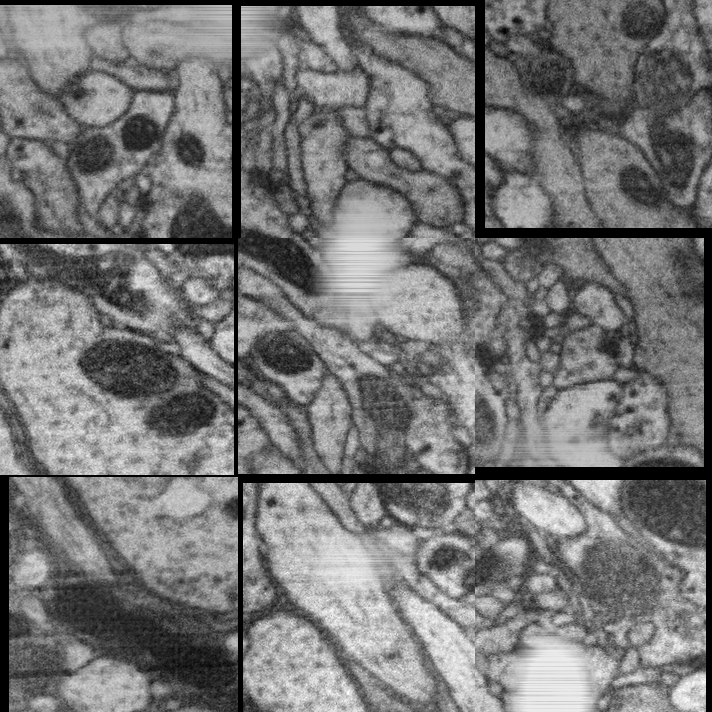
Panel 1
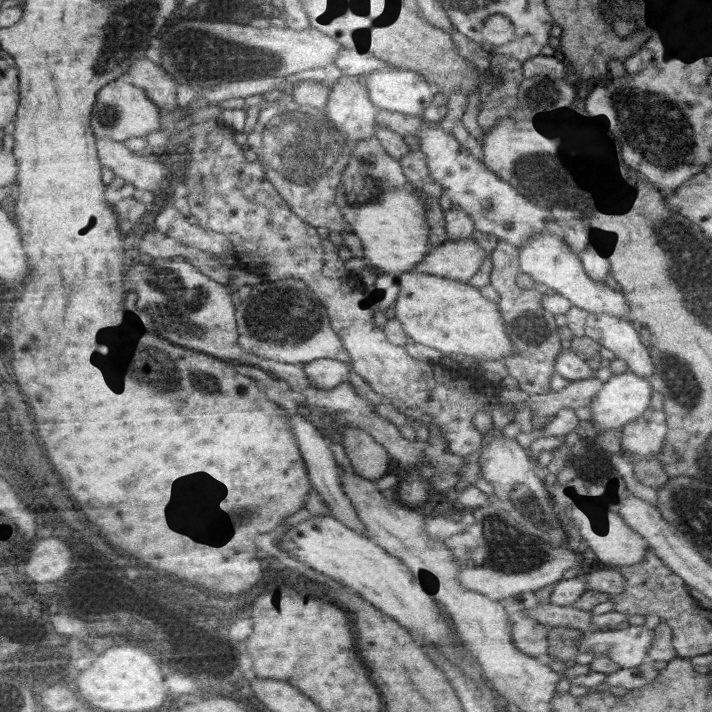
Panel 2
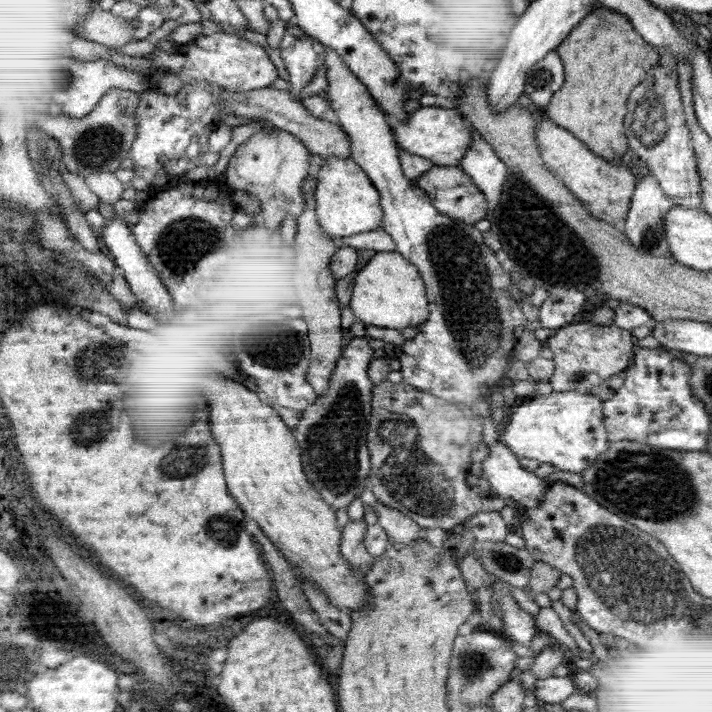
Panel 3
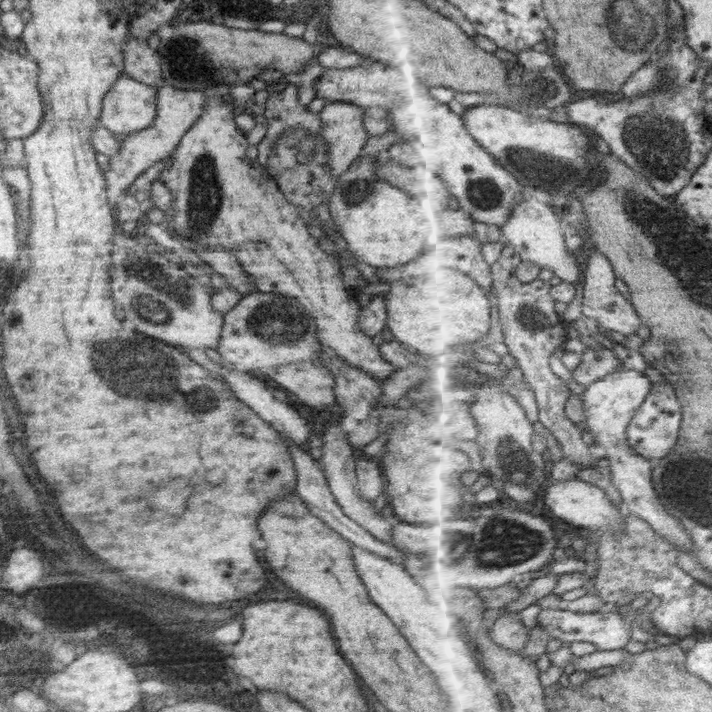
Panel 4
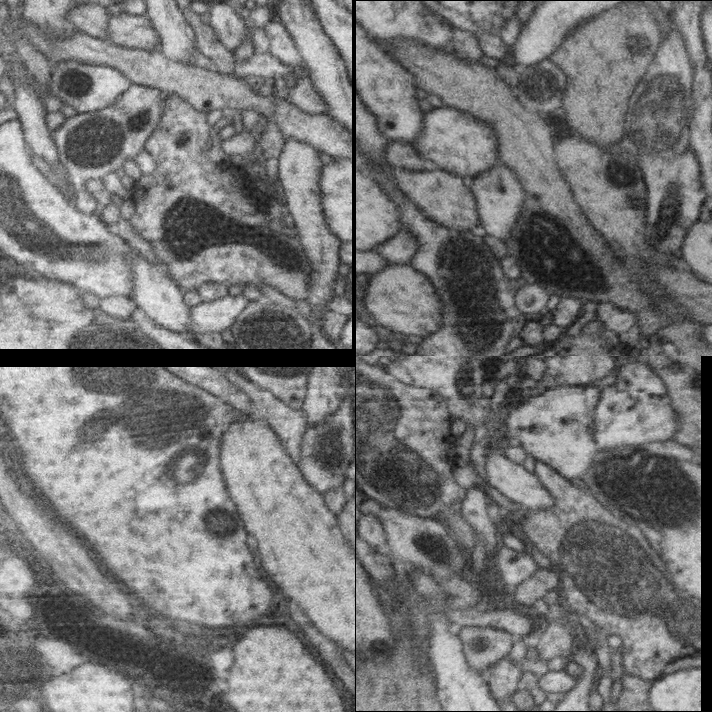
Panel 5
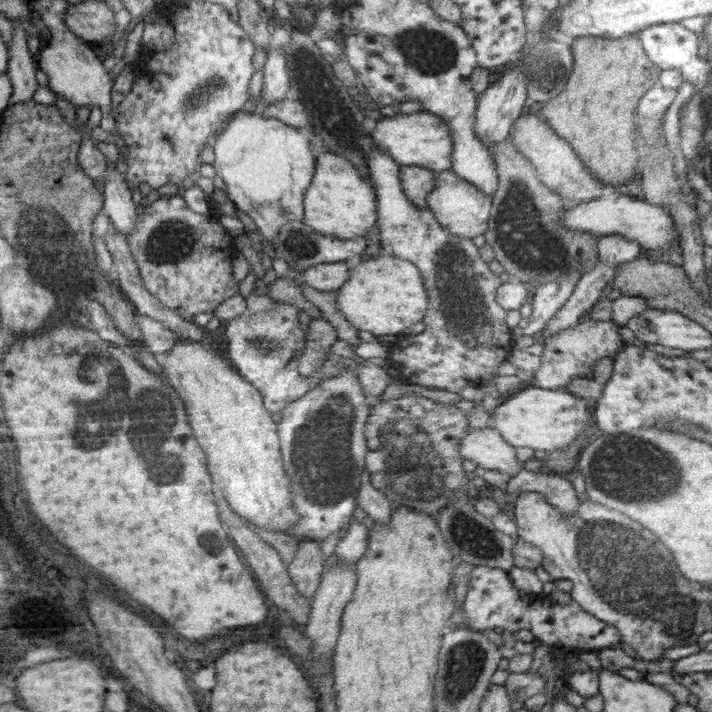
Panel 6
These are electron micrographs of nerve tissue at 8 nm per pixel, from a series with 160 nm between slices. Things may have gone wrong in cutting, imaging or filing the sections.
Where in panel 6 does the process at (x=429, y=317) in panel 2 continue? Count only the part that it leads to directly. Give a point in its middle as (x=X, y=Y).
(x=386, y=296)

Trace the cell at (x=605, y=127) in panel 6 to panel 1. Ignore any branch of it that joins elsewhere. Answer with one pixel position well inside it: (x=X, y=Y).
(x=601, y=29)

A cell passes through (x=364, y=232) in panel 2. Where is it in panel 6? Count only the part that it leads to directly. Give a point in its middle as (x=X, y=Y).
(x=343, y=206)

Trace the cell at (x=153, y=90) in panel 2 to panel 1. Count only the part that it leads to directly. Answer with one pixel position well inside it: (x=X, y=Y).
(x=106, y=40)

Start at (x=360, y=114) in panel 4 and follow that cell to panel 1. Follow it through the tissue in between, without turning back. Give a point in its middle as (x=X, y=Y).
(x=324, y=137)

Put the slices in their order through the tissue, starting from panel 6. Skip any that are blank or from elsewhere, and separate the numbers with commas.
6, 3, 5, 1, 4, 2

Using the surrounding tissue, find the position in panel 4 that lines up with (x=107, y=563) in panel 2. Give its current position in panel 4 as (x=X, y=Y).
(x=93, y=566)

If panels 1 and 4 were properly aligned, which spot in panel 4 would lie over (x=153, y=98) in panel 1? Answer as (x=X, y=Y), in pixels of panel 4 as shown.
(x=169, y=99)

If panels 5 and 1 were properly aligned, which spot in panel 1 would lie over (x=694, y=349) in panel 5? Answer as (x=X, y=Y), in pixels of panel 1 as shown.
(x=688, y=341)

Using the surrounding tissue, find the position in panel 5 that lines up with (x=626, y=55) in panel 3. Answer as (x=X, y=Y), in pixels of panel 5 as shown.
(x=633, y=64)

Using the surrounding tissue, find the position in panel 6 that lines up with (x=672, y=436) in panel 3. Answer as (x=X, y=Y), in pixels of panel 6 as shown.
(x=676, y=429)

